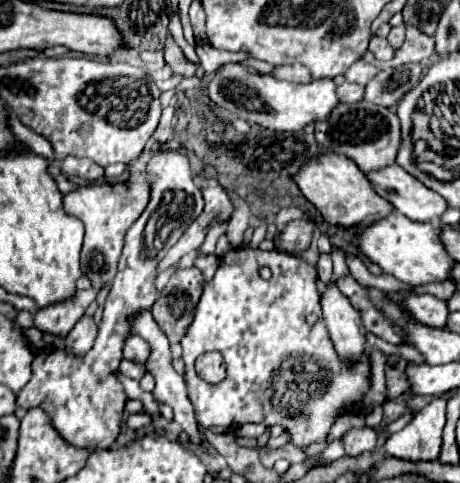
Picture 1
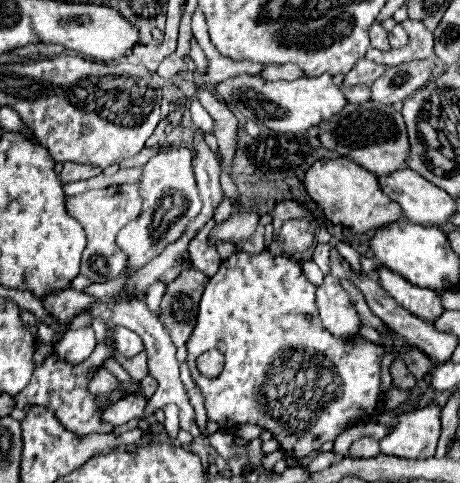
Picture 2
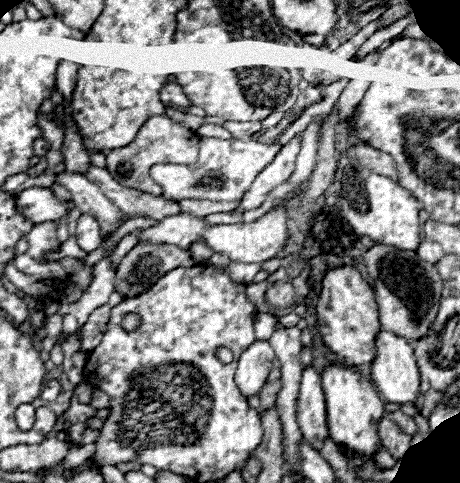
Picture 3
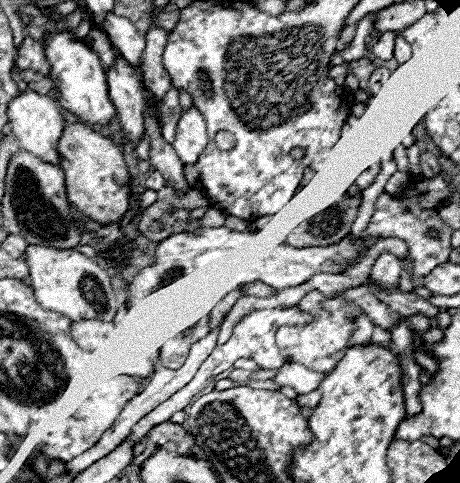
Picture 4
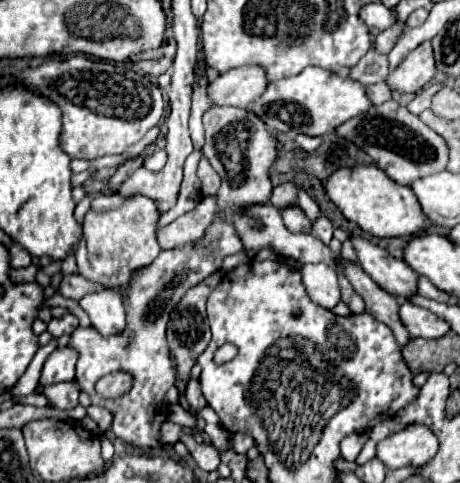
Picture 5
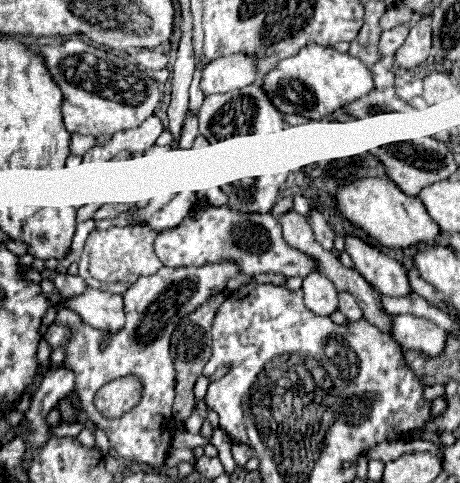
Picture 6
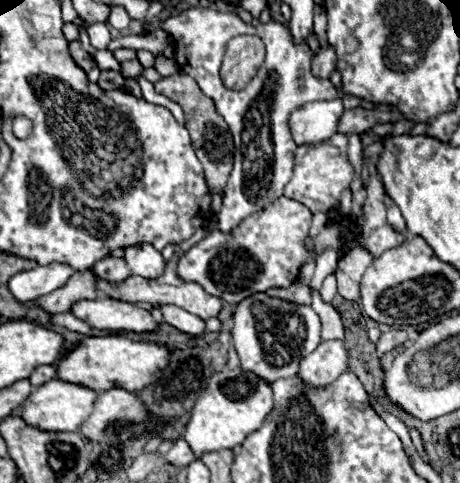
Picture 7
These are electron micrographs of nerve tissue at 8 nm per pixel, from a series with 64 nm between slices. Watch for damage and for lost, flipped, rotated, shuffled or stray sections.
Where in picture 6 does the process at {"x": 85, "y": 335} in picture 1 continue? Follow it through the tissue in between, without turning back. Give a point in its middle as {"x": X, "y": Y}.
{"x": 60, "y": 382}

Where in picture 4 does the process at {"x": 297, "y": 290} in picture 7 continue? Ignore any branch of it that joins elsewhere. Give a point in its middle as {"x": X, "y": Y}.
{"x": 223, "y": 306}

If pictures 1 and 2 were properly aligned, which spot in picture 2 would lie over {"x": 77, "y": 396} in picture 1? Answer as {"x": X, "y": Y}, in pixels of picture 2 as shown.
{"x": 77, "y": 396}

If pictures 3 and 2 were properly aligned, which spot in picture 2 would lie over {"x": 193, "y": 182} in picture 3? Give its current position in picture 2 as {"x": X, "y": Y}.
{"x": 156, "y": 223}

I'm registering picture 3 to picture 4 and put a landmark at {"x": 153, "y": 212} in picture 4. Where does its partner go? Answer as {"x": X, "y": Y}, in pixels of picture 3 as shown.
{"x": 299, "y": 283}

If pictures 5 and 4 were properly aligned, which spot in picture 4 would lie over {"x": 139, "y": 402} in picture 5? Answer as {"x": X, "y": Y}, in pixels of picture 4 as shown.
{"x": 422, "y": 200}

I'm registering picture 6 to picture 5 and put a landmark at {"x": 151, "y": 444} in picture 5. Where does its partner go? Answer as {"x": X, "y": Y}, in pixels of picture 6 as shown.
{"x": 153, "y": 456}

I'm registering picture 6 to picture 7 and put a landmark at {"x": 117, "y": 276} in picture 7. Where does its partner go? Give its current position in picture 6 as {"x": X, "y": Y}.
{"x": 345, "y": 291}

